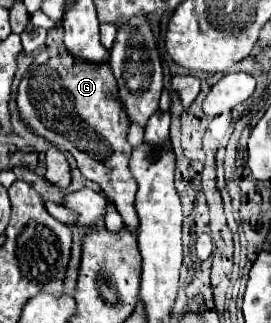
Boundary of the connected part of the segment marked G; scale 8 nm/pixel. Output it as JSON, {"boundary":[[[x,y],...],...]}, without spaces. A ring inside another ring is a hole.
{"boundary":[[[67,54],[33,66],[19,84],[17,106],[23,120],[35,134],[47,138],[57,148],[67,150],[75,158],[79,172],[87,180],[93,180],[103,188],[107,198],[111,198],[111,202],[123,216],[125,226],[135,234],[139,222],[133,208],[137,184],[129,172],[131,144],[127,142],[127,130],[131,120],[119,100],[117,80],[109,64],[91,64]]]}

